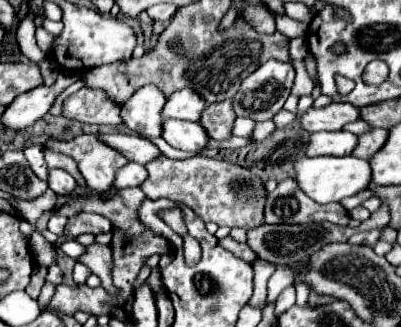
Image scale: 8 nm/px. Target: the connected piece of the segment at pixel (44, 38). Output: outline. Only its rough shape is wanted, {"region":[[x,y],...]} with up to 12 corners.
{"region":[[37,27],[37,45],[43,53],[51,51],[53,35]]}

